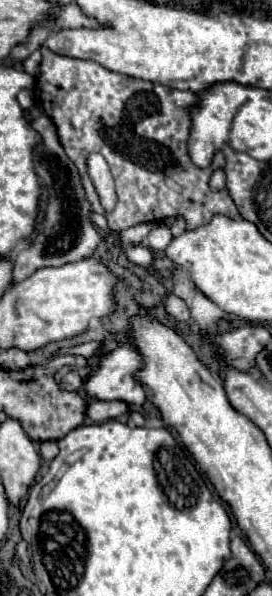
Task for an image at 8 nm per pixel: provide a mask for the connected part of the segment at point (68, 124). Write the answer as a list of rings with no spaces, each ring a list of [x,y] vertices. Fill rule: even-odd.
[[[41,48],[43,60],[35,86],[39,90],[37,104],[57,126],[61,146],[81,174],[81,184],[91,208],[105,214],[99,196],[87,176],[85,160],[91,152],[99,152],[115,178],[119,202],[107,216],[109,230],[121,232],[141,222],[163,222],[167,218],[185,218],[187,230],[195,230],[215,214],[237,220],[239,210],[229,192],[223,188],[213,192],[209,178],[213,170],[225,166],[225,158],[213,160],[209,170],[197,168],[187,150],[191,132],[191,106],[197,104],[197,94],[171,90],[161,84],[117,74],[93,60],[59,56]]]

